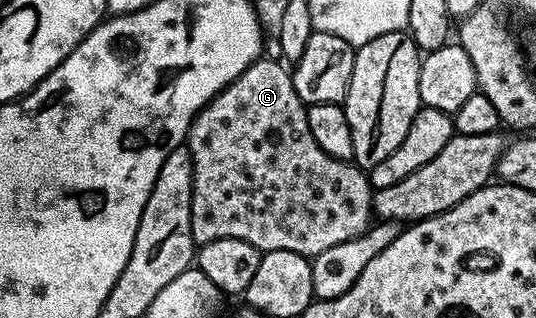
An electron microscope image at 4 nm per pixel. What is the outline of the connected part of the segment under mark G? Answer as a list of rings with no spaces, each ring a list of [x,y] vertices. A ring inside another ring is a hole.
[[[278,59],[255,60],[232,84],[222,88],[191,123],[191,236],[196,245],[233,238],[249,242],[260,253],[289,250],[313,258],[321,250],[329,250],[329,246],[357,238],[372,223],[373,189],[368,173],[354,163],[325,154],[317,146],[313,130],[309,130],[307,108],[297,98],[297,90],[293,90],[290,71],[282,66]]]

